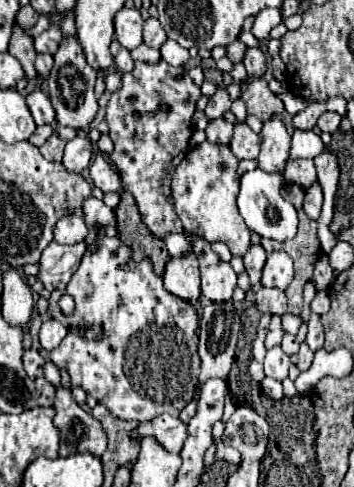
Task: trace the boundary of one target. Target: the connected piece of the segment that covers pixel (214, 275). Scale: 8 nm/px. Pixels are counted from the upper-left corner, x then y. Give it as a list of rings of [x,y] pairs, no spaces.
[[[187,238],[197,252],[199,270],[201,270],[201,294],[215,304],[229,302],[233,290],[237,286],[237,274],[233,272],[231,264],[219,260],[219,256],[209,248],[209,242],[203,238]]]

